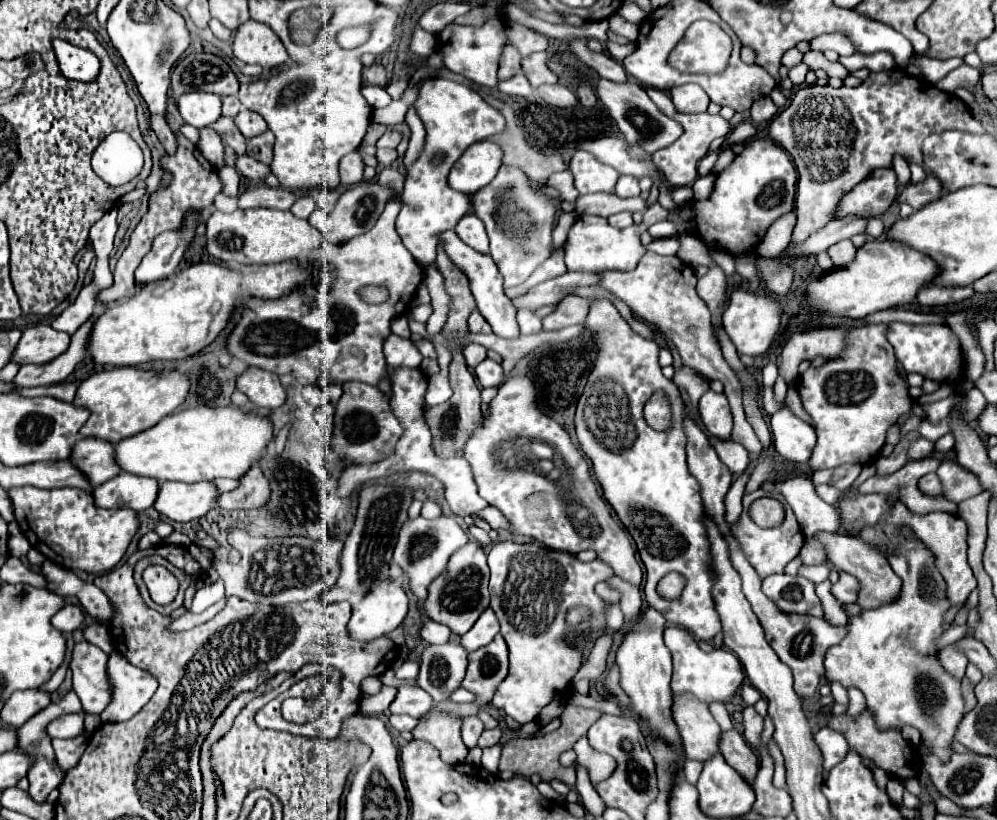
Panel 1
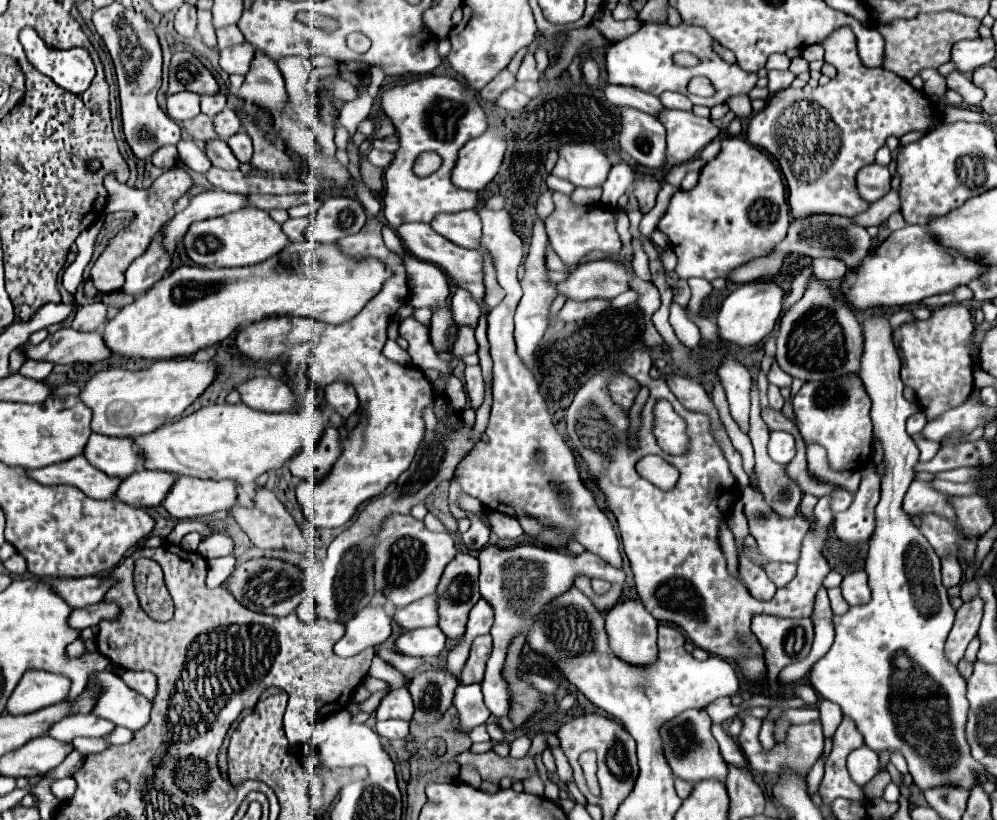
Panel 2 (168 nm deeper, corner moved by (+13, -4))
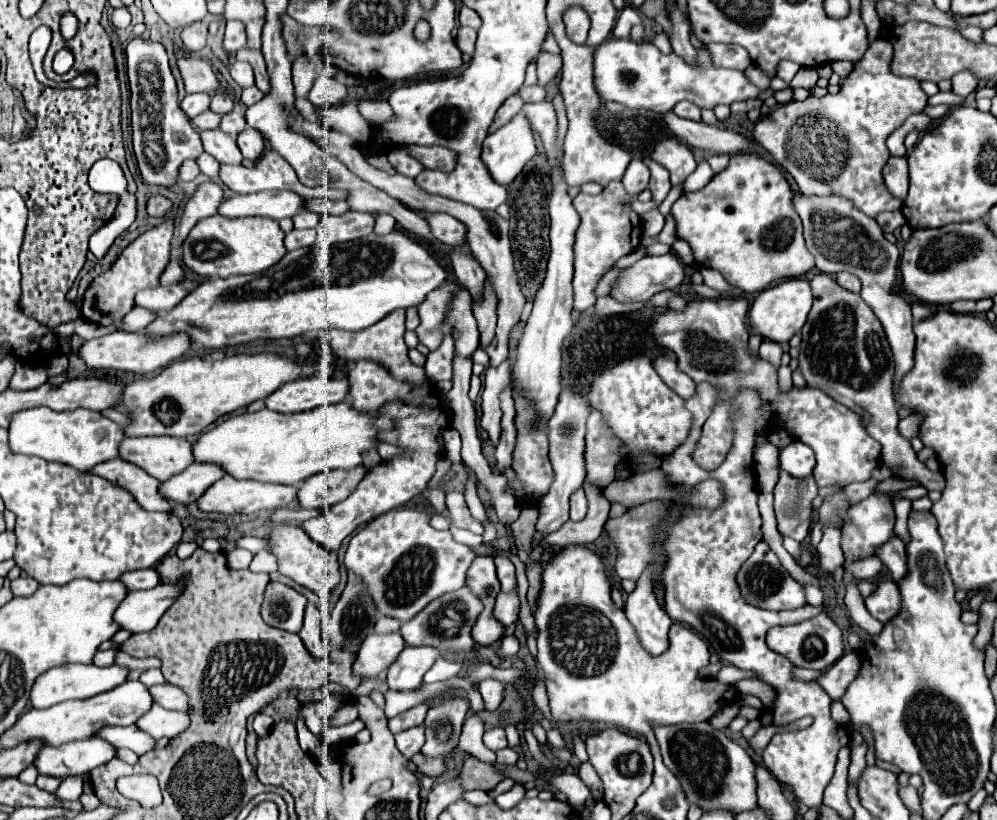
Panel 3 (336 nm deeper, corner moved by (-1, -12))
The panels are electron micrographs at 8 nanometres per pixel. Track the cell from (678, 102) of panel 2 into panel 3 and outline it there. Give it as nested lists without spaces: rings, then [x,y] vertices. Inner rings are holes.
[[[679,102],[679,104],[673,108],[673,112],[675,112],[679,118],[689,118],[689,120],[695,120],[695,122],[701,120],[701,110],[699,110],[695,104],[691,104],[691,102]]]

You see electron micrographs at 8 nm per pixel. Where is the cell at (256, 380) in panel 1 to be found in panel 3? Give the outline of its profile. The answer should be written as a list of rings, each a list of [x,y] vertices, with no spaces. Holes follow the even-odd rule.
[[[307,378],[307,380],[295,380],[291,384],[283,384],[283,388],[267,396],[265,404],[269,410],[293,414],[323,404],[343,402],[347,394],[349,394],[347,378]]]

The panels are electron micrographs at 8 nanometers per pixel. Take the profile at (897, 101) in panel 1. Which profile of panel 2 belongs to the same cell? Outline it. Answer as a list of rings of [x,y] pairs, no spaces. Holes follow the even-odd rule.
[[[849,26],[833,30],[819,44],[825,51],[825,61],[837,68],[837,78],[833,78],[831,84],[817,88],[787,88],[777,92],[773,98],[767,100],[765,110],[751,118],[747,130],[747,140],[757,148],[767,150],[779,162],[779,168],[789,186],[789,208],[793,220],[803,220],[815,214],[851,218],[857,212],[863,212],[869,204],[857,194],[855,174],[863,166],[875,162],[875,152],[885,146],[885,140],[889,136],[901,138],[913,130],[927,134],[939,124],[937,106],[921,90],[913,88],[907,80],[885,68],[867,68],[865,64],[861,64],[857,56],[855,36]]]

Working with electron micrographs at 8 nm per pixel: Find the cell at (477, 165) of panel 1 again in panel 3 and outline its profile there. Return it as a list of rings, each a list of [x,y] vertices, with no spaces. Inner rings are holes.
[[[523,112],[483,142],[483,162],[499,184],[511,184],[535,152],[533,128]]]

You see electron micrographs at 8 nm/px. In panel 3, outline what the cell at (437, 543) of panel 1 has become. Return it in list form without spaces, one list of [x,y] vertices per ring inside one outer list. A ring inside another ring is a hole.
[[[413,508],[389,510],[363,526],[349,542],[345,566],[357,574],[373,598],[379,616],[411,620],[435,596],[453,592],[465,584],[465,574],[475,554],[453,540],[451,532],[439,532],[429,524],[431,516]]]

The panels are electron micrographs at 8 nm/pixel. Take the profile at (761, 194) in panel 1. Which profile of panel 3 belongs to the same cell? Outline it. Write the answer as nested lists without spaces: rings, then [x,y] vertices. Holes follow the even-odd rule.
[[[757,154],[733,156],[729,166],[719,172],[701,192],[685,192],[671,210],[677,222],[677,236],[691,244],[697,264],[715,268],[723,278],[743,290],[761,292],[771,284],[787,278],[799,278],[815,266],[815,258],[807,252],[799,214],[791,208],[791,186],[783,174]]]

